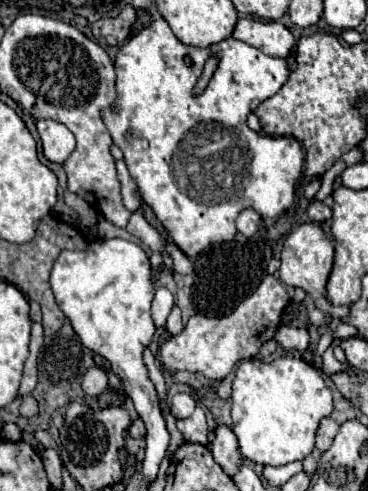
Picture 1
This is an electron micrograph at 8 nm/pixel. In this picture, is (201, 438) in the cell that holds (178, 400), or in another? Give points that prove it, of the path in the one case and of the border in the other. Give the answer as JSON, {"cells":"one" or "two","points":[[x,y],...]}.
{"cells":"two","points":[[176,419],[188,418],[189,416],[191,416],[191,414],[193,414],[194,411],[196,411],[197,408]]}

